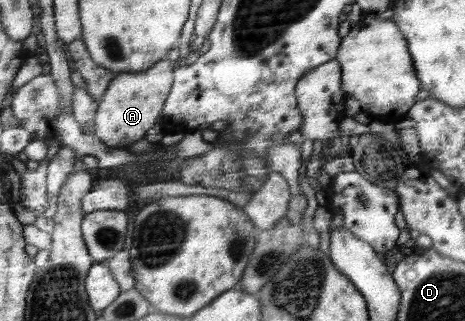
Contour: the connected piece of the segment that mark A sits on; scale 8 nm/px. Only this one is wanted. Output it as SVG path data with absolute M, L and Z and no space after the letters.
M167 57L146 72L122 73L111 82L96 114L96 133L107 145L128 149L143 138L158 134L160 120L175 85L176 62Z

